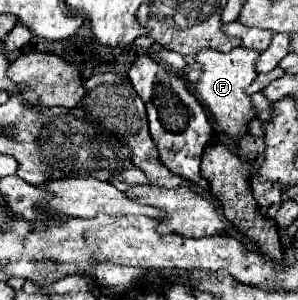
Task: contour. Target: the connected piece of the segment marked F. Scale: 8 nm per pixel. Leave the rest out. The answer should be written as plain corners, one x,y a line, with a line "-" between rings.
234,47
230,53
202,49
196,55
196,61
202,65
202,75
196,83
198,99
210,111
218,127
228,135
234,135
234,137
246,135
250,119
256,117
250,97
244,93
244,89
256,79
254,61
258,55
260,55
258,51
248,51
246,47

